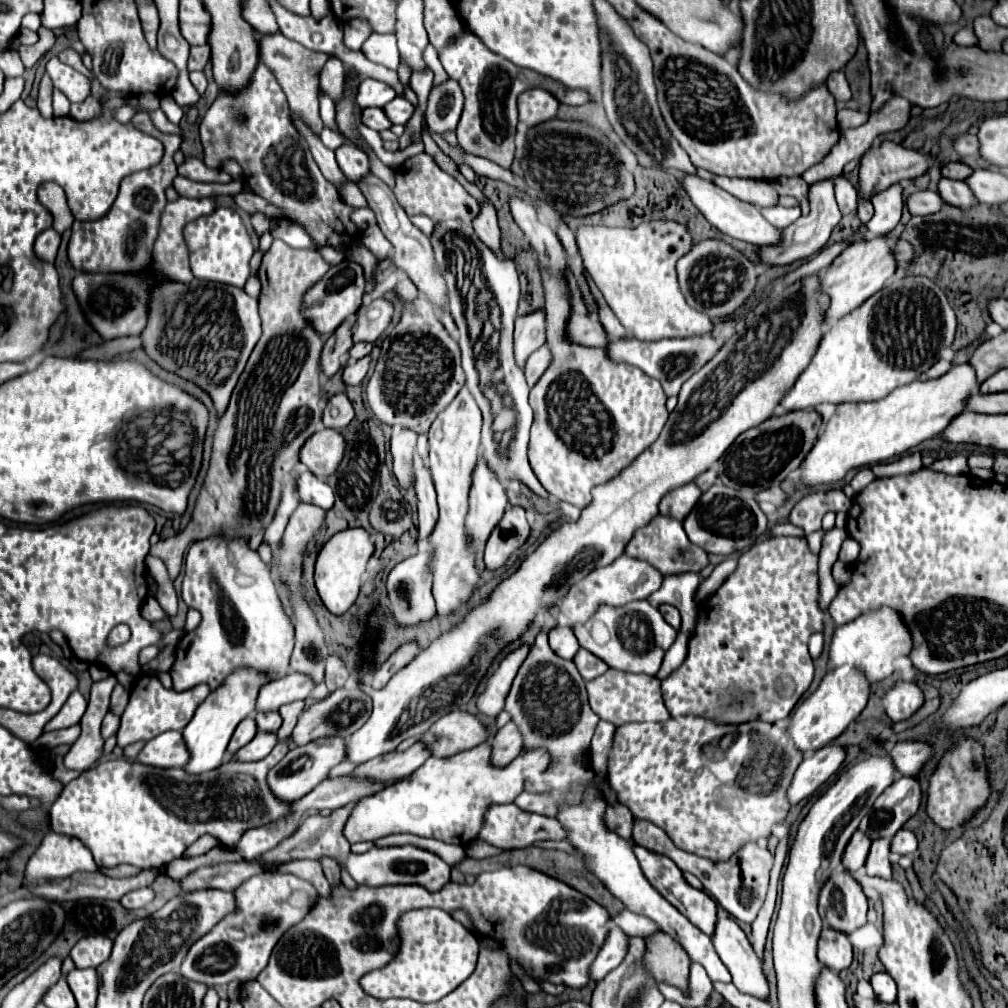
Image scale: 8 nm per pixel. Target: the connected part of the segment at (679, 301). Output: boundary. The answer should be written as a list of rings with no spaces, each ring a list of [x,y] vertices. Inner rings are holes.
[[[650,220],[636,228],[608,228],[582,224],[574,230],[586,270],[604,294],[622,326],[640,340],[684,338],[712,330],[712,322],[684,300],[678,286],[676,262],[694,246],[686,224]]]

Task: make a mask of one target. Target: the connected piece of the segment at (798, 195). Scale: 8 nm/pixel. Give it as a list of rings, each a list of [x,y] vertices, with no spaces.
[[[792,176],[792,178],[776,178],[770,180],[772,188],[780,194],[780,196],[792,196],[800,202],[802,215],[806,215],[810,211],[808,201],[808,184],[800,178],[800,176]]]

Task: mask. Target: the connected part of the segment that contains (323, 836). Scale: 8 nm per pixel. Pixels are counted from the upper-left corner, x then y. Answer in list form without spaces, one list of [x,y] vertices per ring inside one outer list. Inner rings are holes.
[[[348,804],[344,808],[334,810],[330,816],[320,816],[320,814],[310,814],[308,818],[304,818],[304,822],[300,824],[300,828],[296,830],[294,836],[290,836],[288,840],[284,840],[280,846],[272,848],[272,852],[266,852],[262,856],[264,862],[288,862],[288,860],[298,860],[298,858],[312,858],[318,860],[320,856],[332,856],[336,860],[342,860],[350,854],[350,842],[344,836],[344,824],[350,816],[354,804]]]

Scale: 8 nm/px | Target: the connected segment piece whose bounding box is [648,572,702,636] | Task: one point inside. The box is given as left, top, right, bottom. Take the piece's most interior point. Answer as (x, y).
(677, 589)

